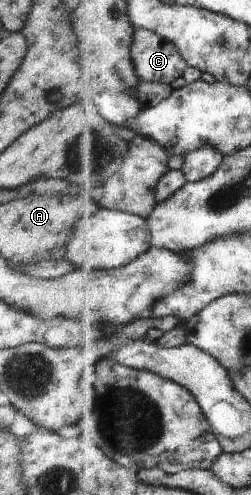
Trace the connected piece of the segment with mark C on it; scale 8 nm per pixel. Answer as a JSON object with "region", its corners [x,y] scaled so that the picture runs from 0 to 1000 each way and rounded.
{"region":[[[602,59],[542,61],[526,103],[538,147],[594,168],[689,168],[757,133],[697,87]]]}

